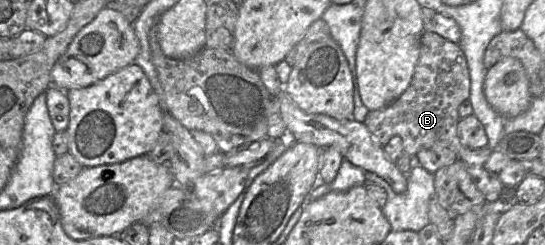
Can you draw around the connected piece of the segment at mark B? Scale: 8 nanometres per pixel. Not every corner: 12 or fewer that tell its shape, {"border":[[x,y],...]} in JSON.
{"border":[[424,32],[410,85],[363,124],[411,158],[447,146],[486,201],[505,194],[492,150],[460,142],[470,95],[459,44]]}

